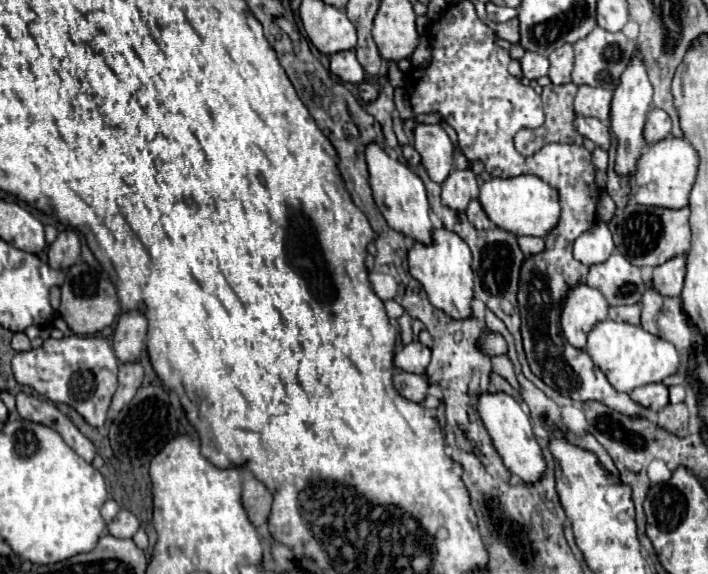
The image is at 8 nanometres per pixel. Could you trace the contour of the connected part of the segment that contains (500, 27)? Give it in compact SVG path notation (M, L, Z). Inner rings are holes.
M512 18L512 20L502 22L502 24L492 24L492 28L496 30L496 36L502 38L502 40L508 40L512 44L516 44L520 40L520 34L518 34L518 18Z

